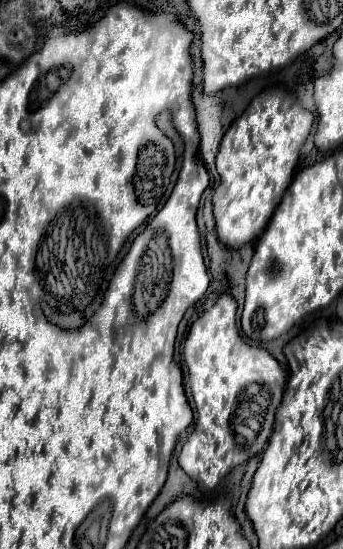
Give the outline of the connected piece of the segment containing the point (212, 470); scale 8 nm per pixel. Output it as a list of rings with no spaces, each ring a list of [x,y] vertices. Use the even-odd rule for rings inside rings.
[[[223,293],[217,303],[203,313],[189,329],[187,341],[185,341],[185,363],[189,367],[189,383],[193,391],[193,399],[197,405],[197,421],[193,435],[183,445],[183,451],[179,455],[181,469],[199,483],[201,489],[215,489],[219,481],[239,463],[247,461],[249,457],[255,457],[263,451],[271,437],[271,427],[275,419],[275,411],[281,403],[281,395],[285,389],[287,375],[277,363],[273,355],[269,355],[265,349],[247,345],[235,327],[235,313],[237,313],[237,301]]]

